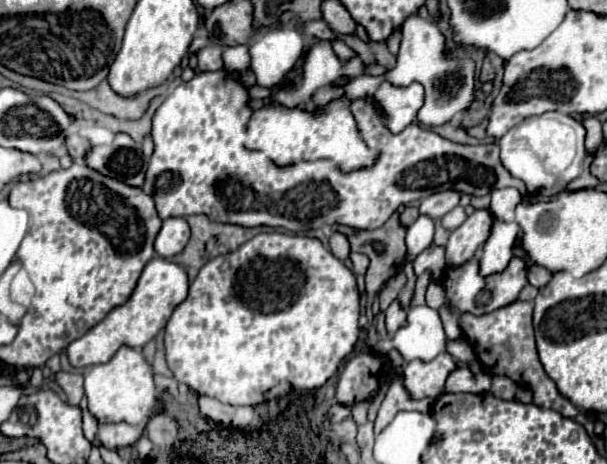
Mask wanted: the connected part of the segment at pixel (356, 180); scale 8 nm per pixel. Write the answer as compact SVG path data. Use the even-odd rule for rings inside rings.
M226 69L198 73L192 81L180 83L152 117L154 153L142 189L152 195L162 219L204 213L220 223L268 225L292 233L334 223L354 229L378 229L400 205L438 191L488 195L494 189L516 187L524 199L536 199L528 197L524 183L504 169L496 143L452 143L420 127L420 123L412 123L402 133L392 135L376 113L374 103L356 99L350 107L362 139L372 151L378 151L378 161L372 169L344 175L328 159L276 167L270 159L260 159L258 151L248 151L238 137L244 135L252 113L244 85Z

